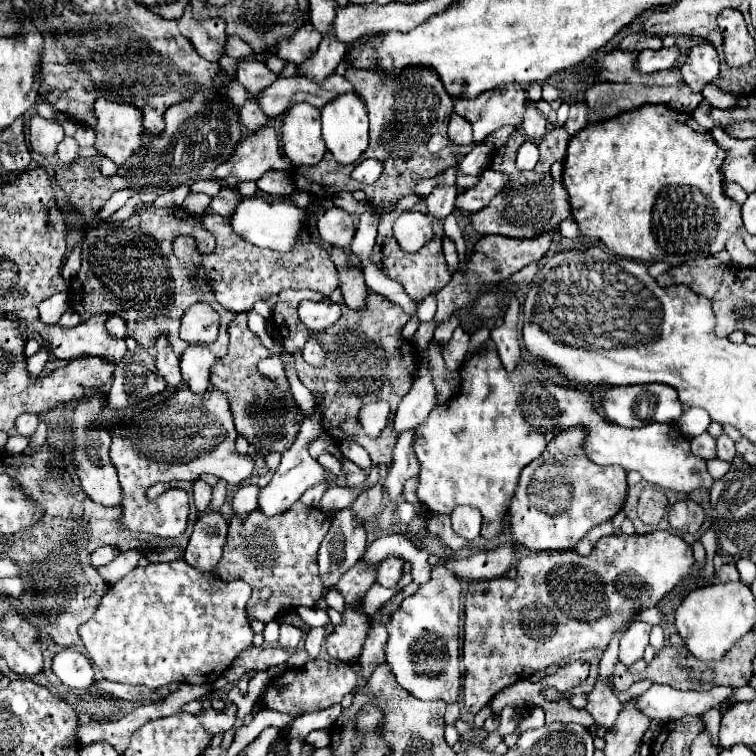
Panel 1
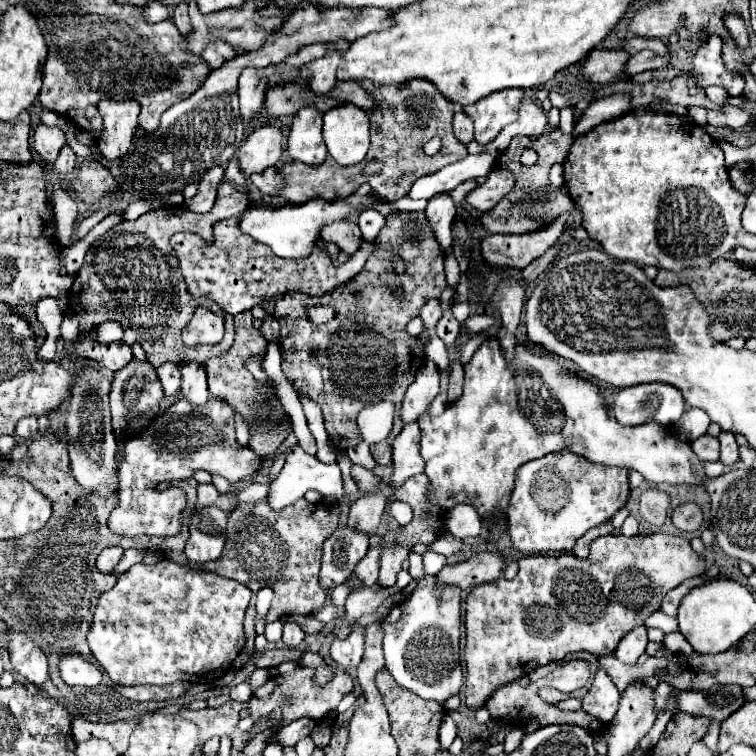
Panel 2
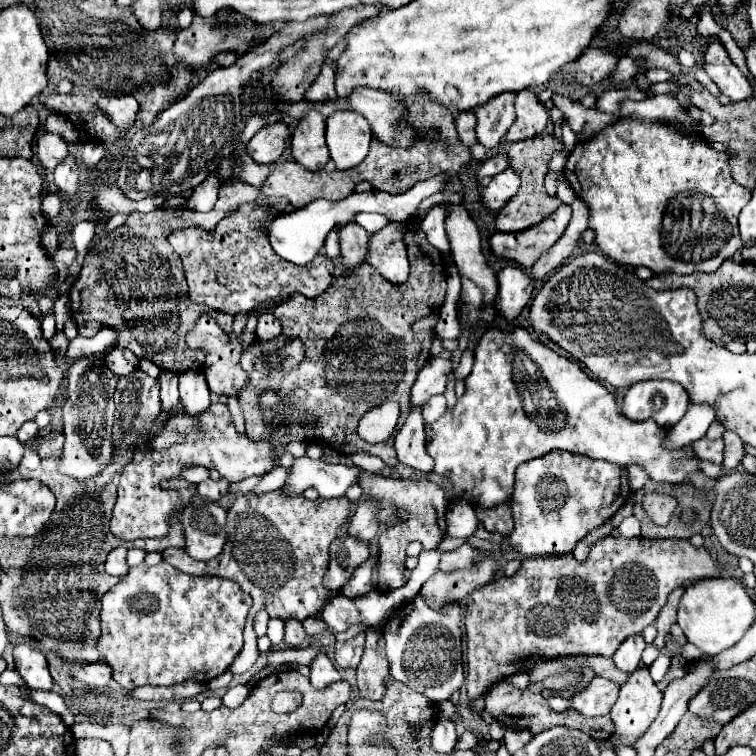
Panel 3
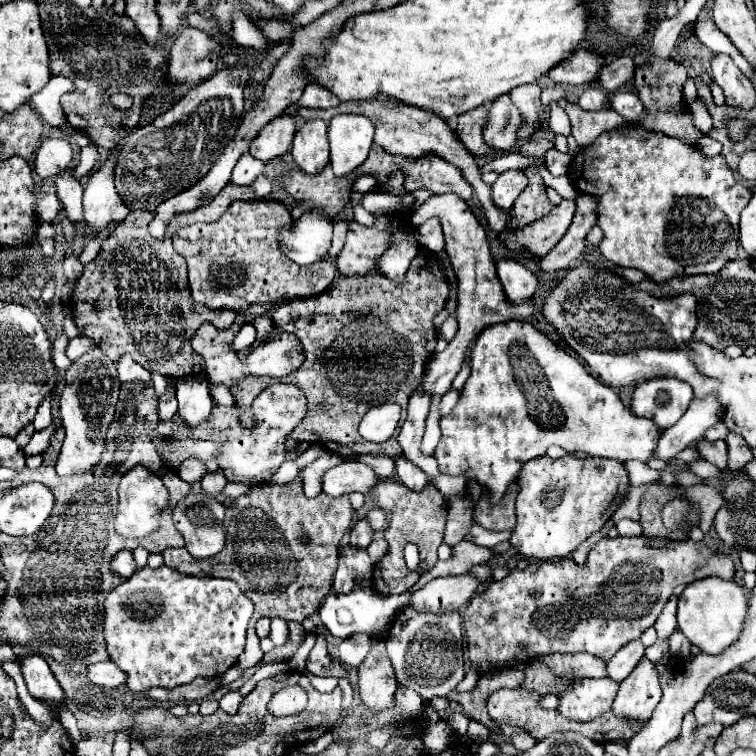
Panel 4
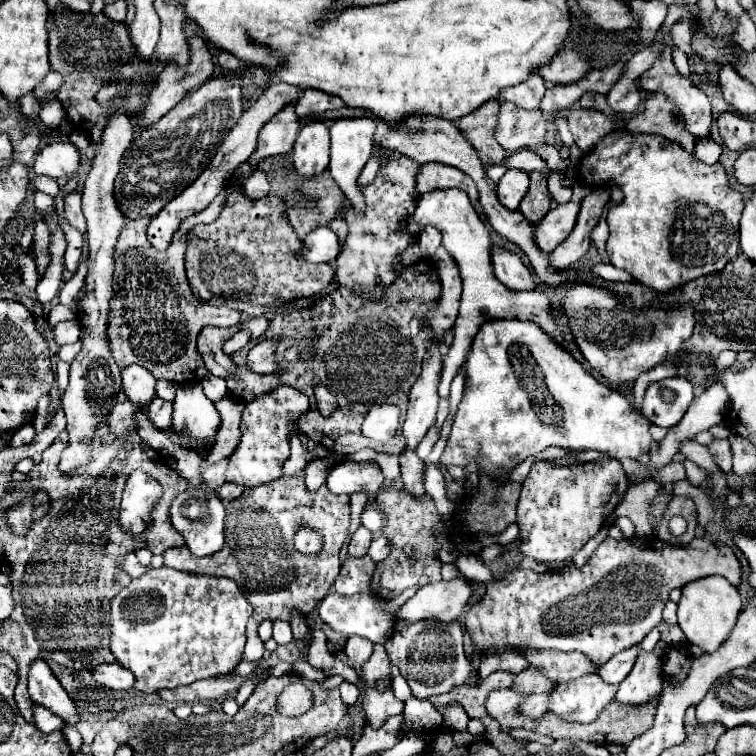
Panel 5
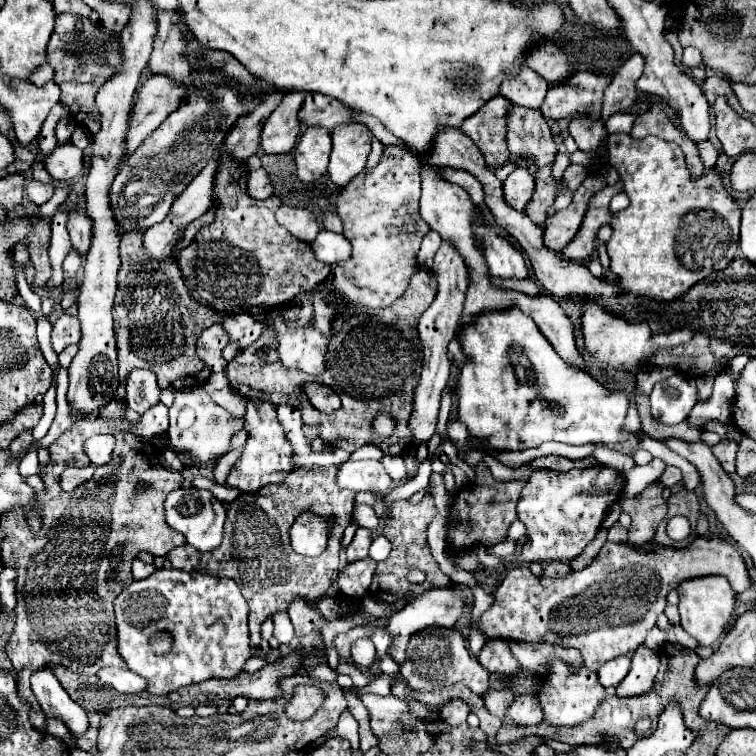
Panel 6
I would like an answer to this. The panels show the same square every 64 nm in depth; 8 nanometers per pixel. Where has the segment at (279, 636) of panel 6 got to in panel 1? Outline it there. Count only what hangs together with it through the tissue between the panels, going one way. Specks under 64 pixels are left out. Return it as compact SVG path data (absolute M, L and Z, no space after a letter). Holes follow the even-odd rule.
M272 620L272 622L266 624L266 628L264 628L262 634L264 634L264 642L268 646L276 646L276 642L278 642L278 628L280 628L280 624L276 620Z

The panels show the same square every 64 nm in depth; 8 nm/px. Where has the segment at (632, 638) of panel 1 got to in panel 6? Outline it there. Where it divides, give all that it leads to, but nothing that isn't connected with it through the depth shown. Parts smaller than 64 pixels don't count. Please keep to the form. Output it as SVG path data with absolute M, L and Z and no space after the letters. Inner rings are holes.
M618 656L614 660L608 660L598 670L600 684L604 684L606 688L608 686L618 686L624 680L624 676L628 674L628 670L630 670L630 656Z

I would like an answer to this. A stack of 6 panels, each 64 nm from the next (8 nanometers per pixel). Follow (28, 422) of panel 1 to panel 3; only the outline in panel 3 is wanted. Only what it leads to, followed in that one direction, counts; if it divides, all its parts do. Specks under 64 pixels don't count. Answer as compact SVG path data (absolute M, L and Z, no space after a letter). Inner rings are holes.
M30 420L30 422L24 422L24 424L20 426L16 438L18 438L22 444L28 444L28 440L32 440L36 434L38 434L38 424L36 424L34 420Z

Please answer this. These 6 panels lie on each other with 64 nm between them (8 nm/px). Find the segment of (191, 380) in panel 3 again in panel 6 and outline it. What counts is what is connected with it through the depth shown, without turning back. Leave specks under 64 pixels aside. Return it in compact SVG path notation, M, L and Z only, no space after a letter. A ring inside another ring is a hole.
M202 388L178 390L176 400L172 404L172 412L176 412L176 416L172 416L170 428L168 428L170 444L182 450L196 464L218 460L228 448L232 434L240 430L244 424L244 420L232 420L232 416L224 408L214 404L212 398ZM186 420L190 420L190 426Z

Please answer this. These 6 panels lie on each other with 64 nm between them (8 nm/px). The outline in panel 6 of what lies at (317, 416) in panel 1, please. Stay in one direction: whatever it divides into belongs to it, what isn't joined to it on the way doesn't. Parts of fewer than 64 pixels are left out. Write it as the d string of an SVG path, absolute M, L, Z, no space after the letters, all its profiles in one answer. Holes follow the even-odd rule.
M348 460L336 468L336 486L352 492L368 490L384 496L392 486L392 478L384 472L382 464L376 460L362 462Z

